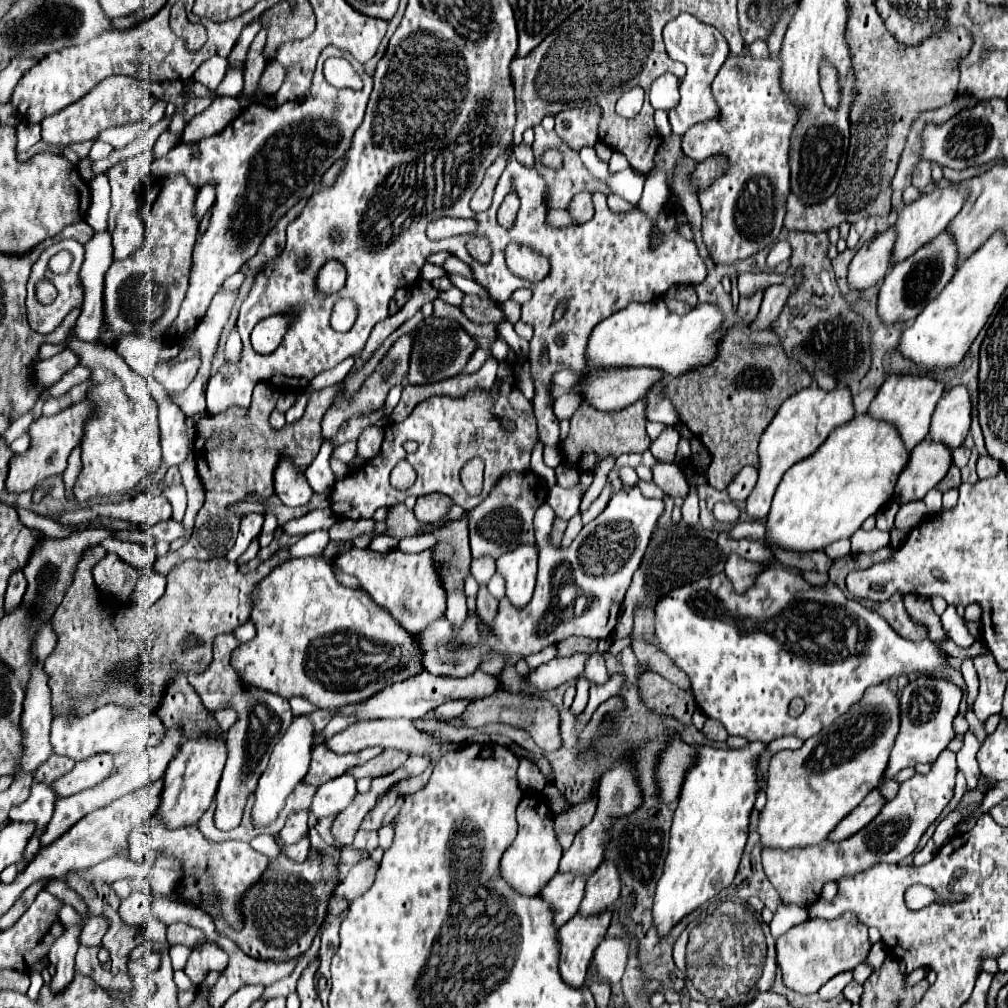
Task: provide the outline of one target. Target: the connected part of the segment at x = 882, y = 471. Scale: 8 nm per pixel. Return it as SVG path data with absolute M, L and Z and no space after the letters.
M866 413L854 417L848 421L848 425L840 425L834 429L834 433L830 433L822 447L818 447L818 453L812 453L806 457L806 461L800 461L794 465L794 469L790 469L790 473L786 473L786 477L782 477L766 519L766 543L802 553L814 549L822 551L826 543L852 537L852 533L858 531L870 515L874 515L886 501L892 499L898 475L906 469L908 461L910 451L904 447L904 441L894 425L878 421Z

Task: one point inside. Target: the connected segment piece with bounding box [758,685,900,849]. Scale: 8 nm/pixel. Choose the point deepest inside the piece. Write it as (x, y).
(810, 790)

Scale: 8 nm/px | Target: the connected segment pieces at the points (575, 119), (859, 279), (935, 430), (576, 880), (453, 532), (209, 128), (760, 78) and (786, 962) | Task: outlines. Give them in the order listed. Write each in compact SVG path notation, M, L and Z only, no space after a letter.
M568 109L556 115L558 137L574 151L584 145L596 145L598 141L598 117L600 109Z
M890 227L884 233L878 233L872 241L864 243L850 263L848 281L854 289L862 291L876 285L886 271L892 267L892 249L896 241L896 229Z
M966 385L952 387L938 403L928 439L942 441L946 447L956 449L964 443L972 421L972 401Z
M558 873L544 889L542 899L550 901L554 905L554 923L556 927L562 927L566 921L570 921L584 899L586 889L586 877L578 873Z
M466 515L460 521L448 523L444 529L434 531L440 539L434 553L434 561L438 561L438 573L442 573L442 583L446 591L452 593L454 589L464 587L464 577L470 573L470 545L468 545L468 529L466 529Z
M216 97L212 107L188 121L182 141L194 143L220 133L226 125L230 125L230 121L234 121L234 117L238 117L238 113L240 109L236 97Z
M748 49L740 55L732 55L726 59L716 79L712 81L712 93L722 109L722 121L708 121L702 125L694 125L682 135L682 151L686 157L702 163L716 155L726 155L728 169L724 175L716 177L706 189L698 193L702 207L702 239L710 257L716 263L734 263L738 259L752 257L760 249L774 245L786 215L786 199L790 193L790 167L788 167L788 149L790 135L794 125L798 123L798 105L794 105L780 83L782 61L780 59L754 59Z
M844 913L832 921L808 919L776 939L776 963L788 989L800 995L812 995L818 993L818 989L834 975L852 971L856 965L866 961L870 947L868 927L862 925L854 913Z

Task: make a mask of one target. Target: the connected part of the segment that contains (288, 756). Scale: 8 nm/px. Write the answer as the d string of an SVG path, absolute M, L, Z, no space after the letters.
M308 715L294 717L288 731L278 739L278 743L276 743L272 755L270 755L268 767L258 781L258 789L254 793L256 803L254 803L254 811L252 811L252 817L254 817L256 825L260 825L260 827L270 825L278 817L280 809L284 807L286 797L304 779L304 775L308 773L308 765L310 765L312 741L314 741L314 721Z

